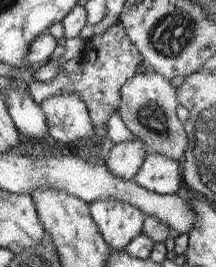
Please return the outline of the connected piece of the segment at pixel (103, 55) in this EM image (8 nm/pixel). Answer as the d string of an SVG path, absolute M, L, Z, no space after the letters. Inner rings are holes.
M118 21L110 25L104 33L87 38L86 47L80 57L78 72L58 73L48 82L33 80L28 83L27 88L36 103L54 94L80 94L87 105L92 125L102 127L108 121L108 116L116 112L120 103L120 87L135 74L134 70L140 65L141 57Z

